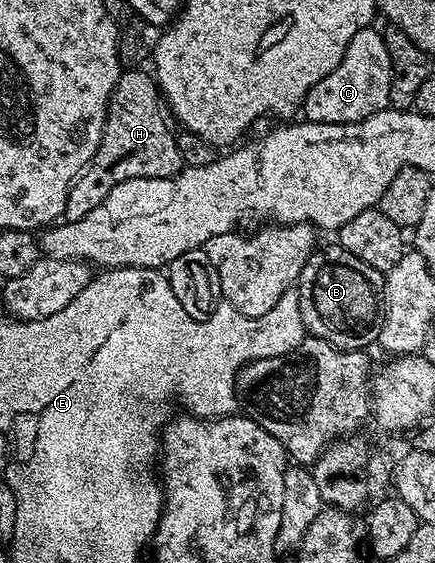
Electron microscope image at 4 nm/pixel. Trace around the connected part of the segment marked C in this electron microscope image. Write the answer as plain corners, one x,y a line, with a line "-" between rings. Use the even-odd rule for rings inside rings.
373,26
360,27
348,41
344,57
328,77
321,79
304,100
305,118
311,123
362,123
377,111
390,107
390,86
394,80
394,62
390,59
384,35

